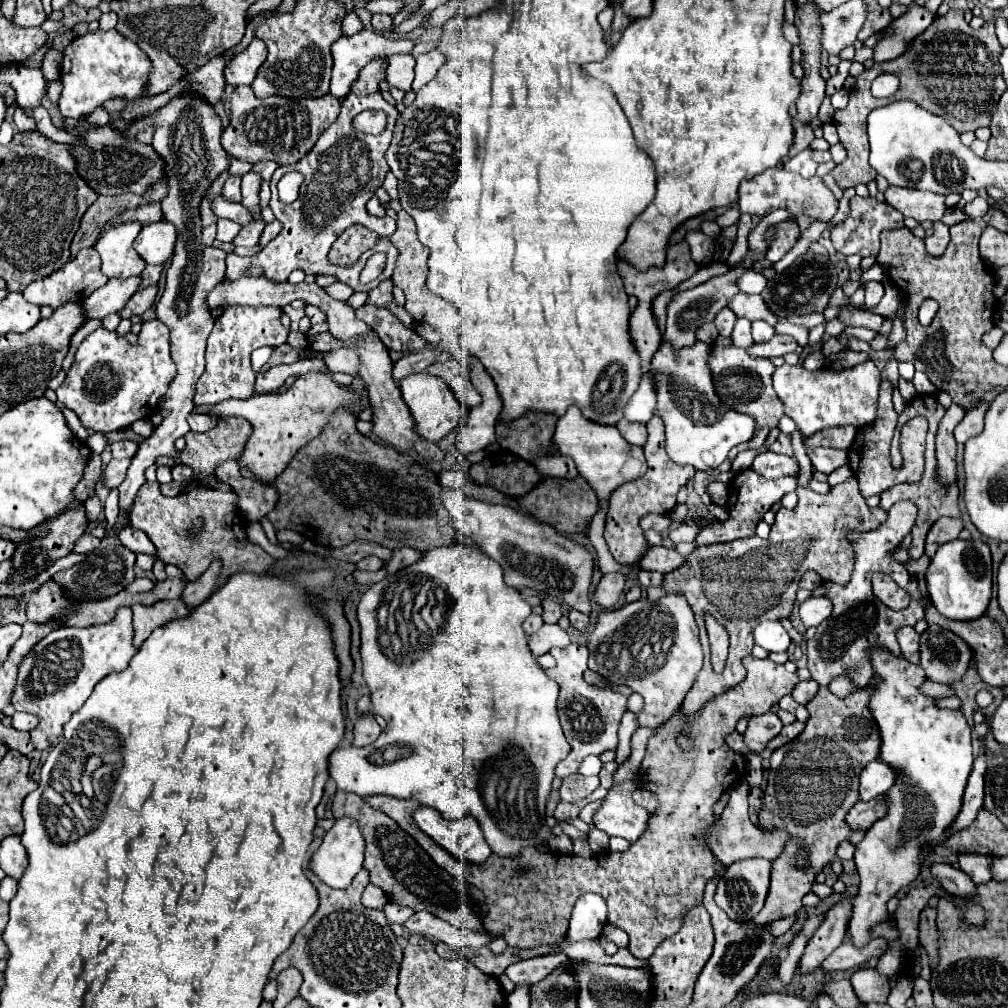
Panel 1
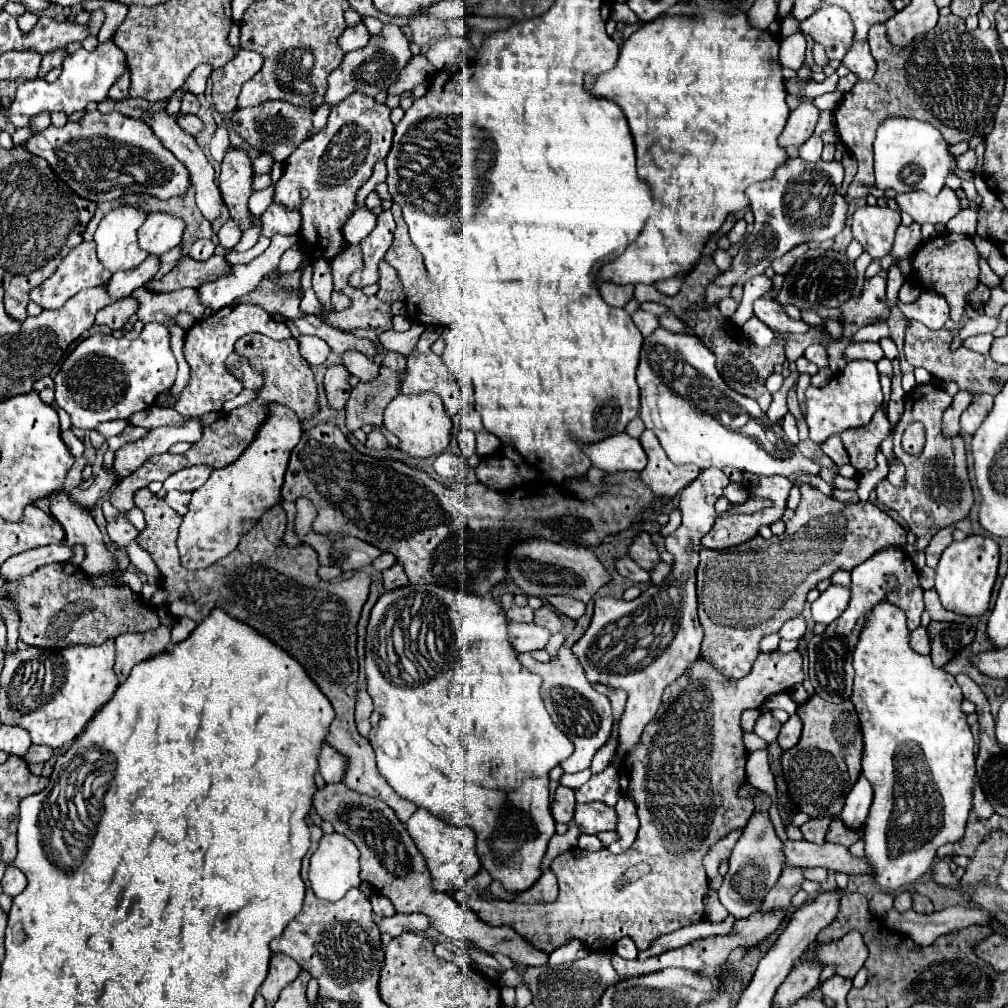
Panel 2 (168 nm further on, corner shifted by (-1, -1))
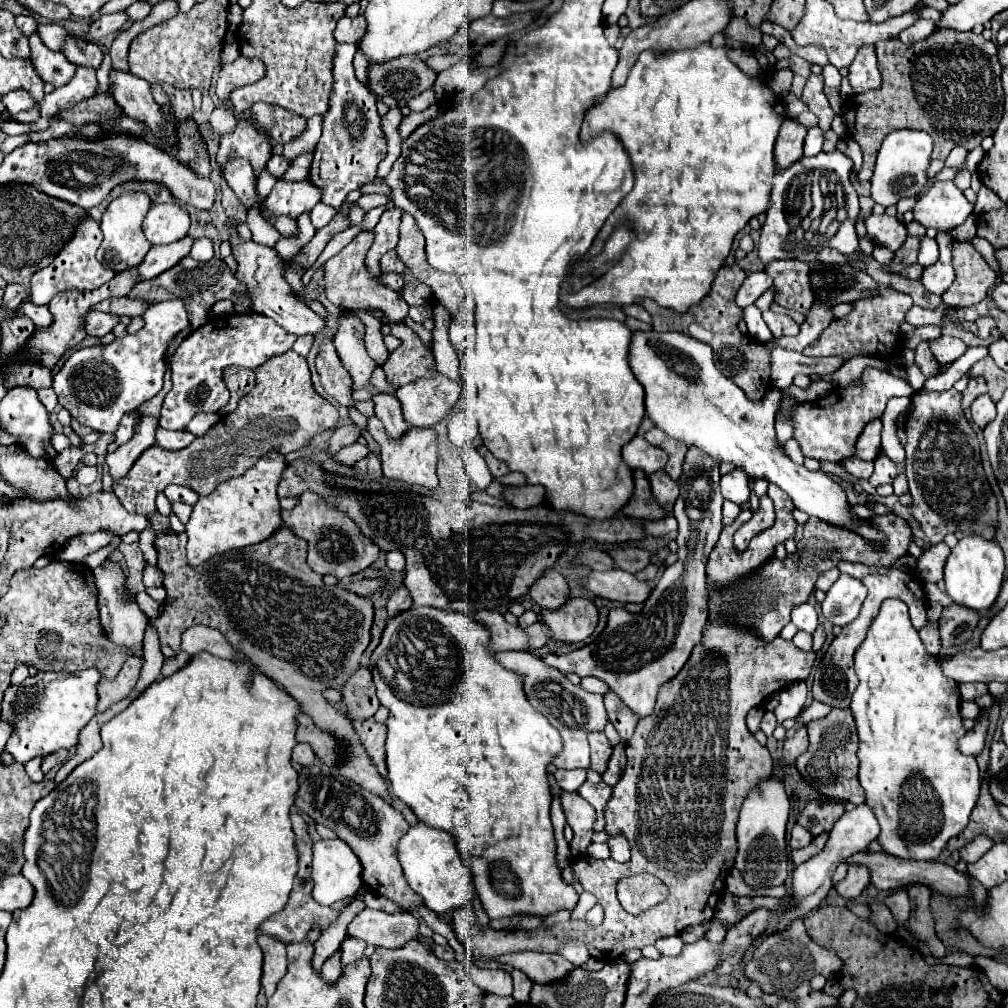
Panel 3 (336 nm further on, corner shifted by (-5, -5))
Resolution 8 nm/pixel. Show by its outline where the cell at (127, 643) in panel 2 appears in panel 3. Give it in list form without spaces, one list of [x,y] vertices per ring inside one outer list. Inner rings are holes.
[[[131,656],[125,660],[121,672],[117,674],[115,680],[101,680],[97,684],[97,694],[99,694],[99,702],[97,702],[97,714],[107,710],[109,706],[113,706],[115,702],[127,698],[135,686],[135,682],[139,680],[139,670],[143,666],[143,660]]]

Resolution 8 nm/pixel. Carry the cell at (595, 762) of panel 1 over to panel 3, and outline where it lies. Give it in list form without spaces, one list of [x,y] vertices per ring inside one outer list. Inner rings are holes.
[[[577,768],[577,770],[557,770],[555,772],[557,784],[563,790],[567,790],[567,792],[579,790],[579,786],[585,782],[585,776],[587,776],[587,770],[583,770],[583,768]]]

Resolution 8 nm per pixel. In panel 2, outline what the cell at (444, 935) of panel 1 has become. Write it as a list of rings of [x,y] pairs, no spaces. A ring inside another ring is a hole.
[[[395,914],[377,922],[381,932],[389,932],[391,936],[399,936],[403,932],[425,932],[427,928],[431,928],[431,924],[433,922],[429,920],[429,916],[421,914]]]

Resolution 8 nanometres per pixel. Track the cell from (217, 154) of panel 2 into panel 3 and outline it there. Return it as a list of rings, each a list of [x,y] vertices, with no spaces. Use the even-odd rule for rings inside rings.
[[[219,104],[219,106],[211,112],[209,124],[211,124],[213,132],[217,132],[219,136],[223,136],[225,132],[233,132],[233,128],[235,128],[235,124],[237,124],[237,118],[235,118],[233,110],[231,110],[227,104]]]

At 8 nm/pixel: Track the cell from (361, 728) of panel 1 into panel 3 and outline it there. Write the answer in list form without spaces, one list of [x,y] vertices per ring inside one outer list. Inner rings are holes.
[[[359,666],[341,688],[341,696],[351,718],[371,718],[379,708],[371,666]]]

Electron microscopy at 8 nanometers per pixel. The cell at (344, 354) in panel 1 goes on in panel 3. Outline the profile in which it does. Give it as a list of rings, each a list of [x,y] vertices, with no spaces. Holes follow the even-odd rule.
[[[303,334],[303,336],[297,336],[297,340],[293,344],[293,350],[297,350],[301,356],[305,356],[311,350],[311,344],[313,344],[313,336],[311,334]]]

